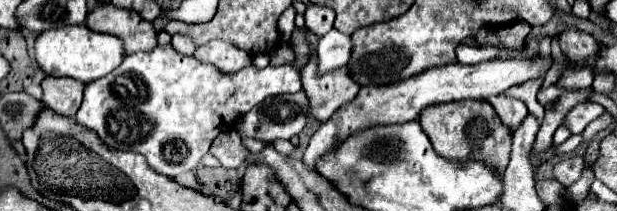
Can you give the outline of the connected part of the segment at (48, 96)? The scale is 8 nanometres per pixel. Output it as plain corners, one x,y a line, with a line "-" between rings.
48,76
42,80
42,90
44,98
42,104
48,106
50,110
56,110
62,116
74,118
80,104
82,104
82,94
84,94
84,84
74,80
74,78
54,78

